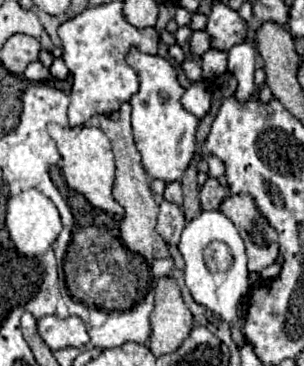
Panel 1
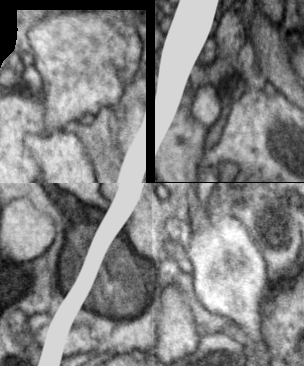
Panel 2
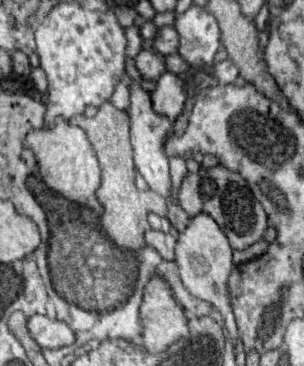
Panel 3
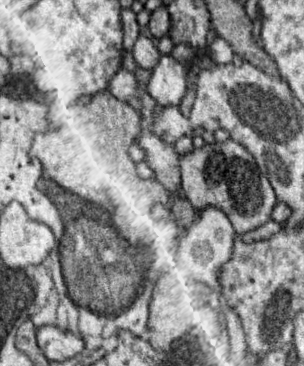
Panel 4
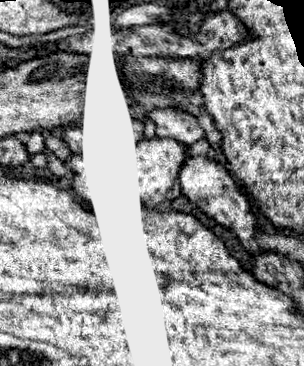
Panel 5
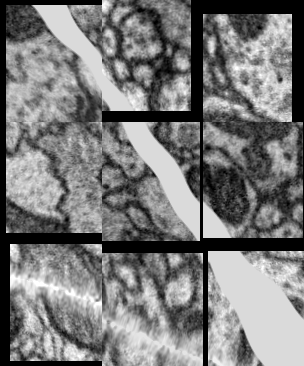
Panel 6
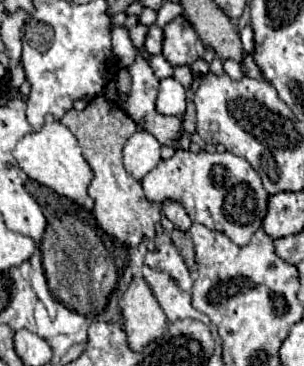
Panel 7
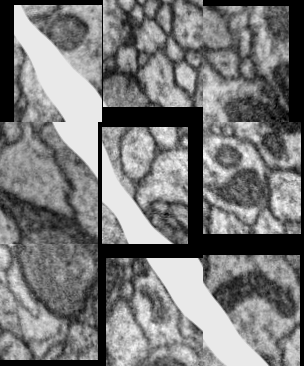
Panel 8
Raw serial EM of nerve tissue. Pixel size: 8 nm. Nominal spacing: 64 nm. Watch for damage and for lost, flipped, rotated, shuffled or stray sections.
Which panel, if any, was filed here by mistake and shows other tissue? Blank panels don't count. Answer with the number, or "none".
5

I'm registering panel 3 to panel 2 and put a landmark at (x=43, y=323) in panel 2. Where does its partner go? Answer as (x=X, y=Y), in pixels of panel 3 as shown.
(x=45, y=322)

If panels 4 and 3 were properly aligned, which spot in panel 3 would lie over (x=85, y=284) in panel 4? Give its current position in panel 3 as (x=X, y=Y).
(x=70, y=282)

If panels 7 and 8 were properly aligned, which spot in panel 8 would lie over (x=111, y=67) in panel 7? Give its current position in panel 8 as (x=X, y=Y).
(x=131, y=39)

